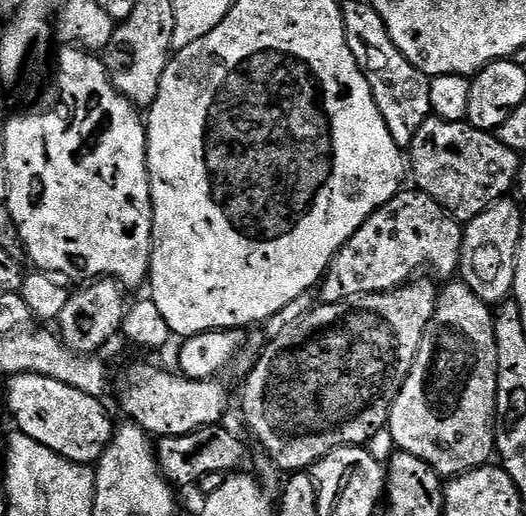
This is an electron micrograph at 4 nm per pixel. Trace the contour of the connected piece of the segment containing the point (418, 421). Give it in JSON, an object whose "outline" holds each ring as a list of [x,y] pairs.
{"outline":[[[453,280],[446,286],[449,287],[446,290],[444,287],[437,299],[435,316],[429,322],[429,327],[423,332],[423,340],[419,344],[415,364],[403,384],[400,396],[397,397],[391,408],[387,429],[391,432],[400,453],[419,456],[419,460],[431,464],[436,474],[441,475],[442,479],[448,480],[457,477],[458,474],[466,474],[468,470],[477,470],[494,457],[497,445],[497,361],[495,360],[495,328],[493,327],[494,311],[491,309],[490,303],[479,300],[477,293],[466,282]]]}

